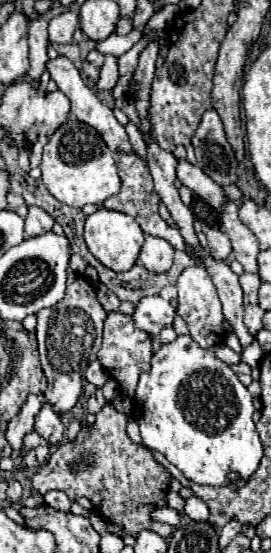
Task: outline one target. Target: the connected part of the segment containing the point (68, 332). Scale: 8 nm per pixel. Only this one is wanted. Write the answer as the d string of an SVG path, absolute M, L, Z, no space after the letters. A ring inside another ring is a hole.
M78 273L68 275L68 289L62 301L36 313L38 349L42 369L48 379L48 389L44 397L50 405L54 405L56 413L70 411L82 395L82 375L86 371L86 365L90 363L90 355L96 353L96 349L100 349L102 345L102 327L106 315L108 313L96 299L96 289L86 281L86 277Z

